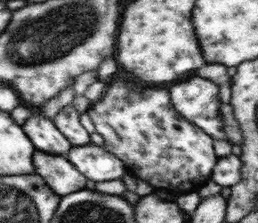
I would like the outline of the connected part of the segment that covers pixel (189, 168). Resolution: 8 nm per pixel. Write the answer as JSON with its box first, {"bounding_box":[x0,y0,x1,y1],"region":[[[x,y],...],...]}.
{"bounding_box":[87,77,220,194],"region":[[[120,77],[106,85],[102,98],[90,104],[87,113],[96,131],[104,136],[104,147],[124,161],[129,173],[156,189],[187,194],[197,192],[212,179],[212,171],[220,160],[220,155],[216,155],[216,139],[174,111],[164,89],[142,87]]]}

